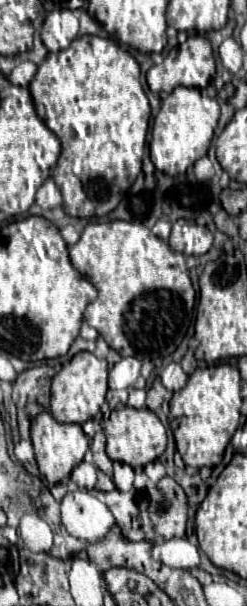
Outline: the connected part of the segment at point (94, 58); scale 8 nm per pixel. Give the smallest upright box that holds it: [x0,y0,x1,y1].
[31,35,151,217]

